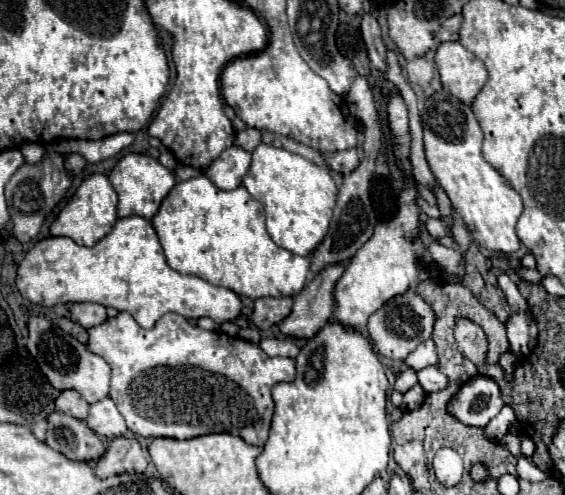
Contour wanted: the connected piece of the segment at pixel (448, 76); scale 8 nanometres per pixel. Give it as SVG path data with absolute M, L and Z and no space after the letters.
M442 42L436 50L436 66L444 88L448 88L464 104L472 104L488 82L484 62L460 42Z

